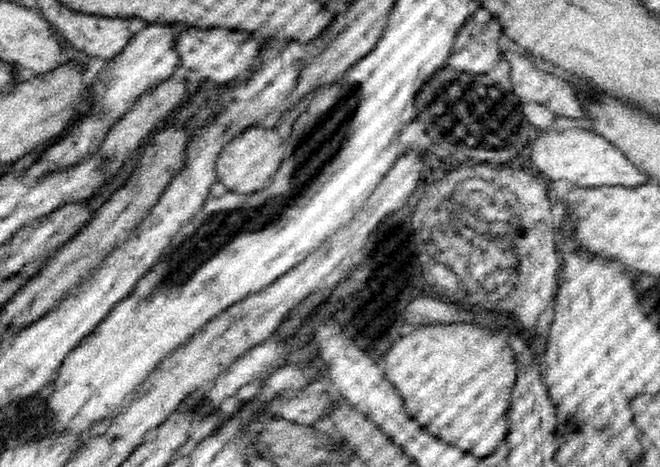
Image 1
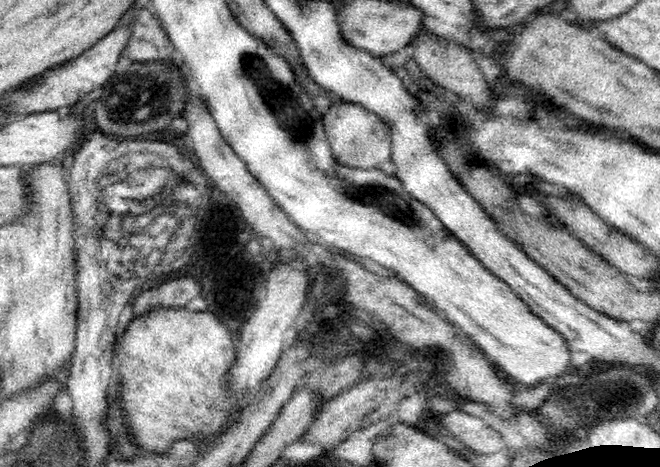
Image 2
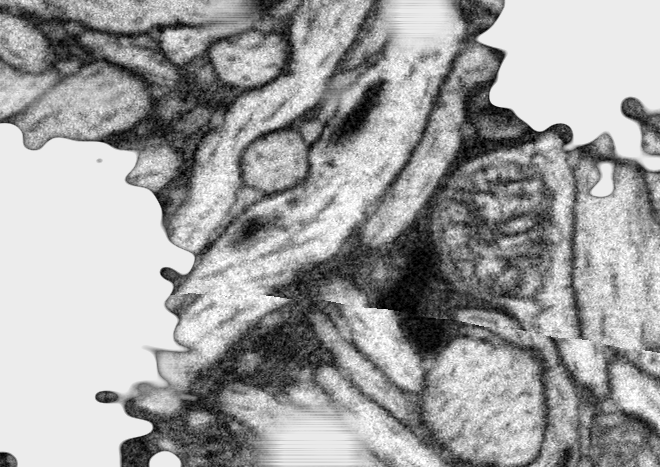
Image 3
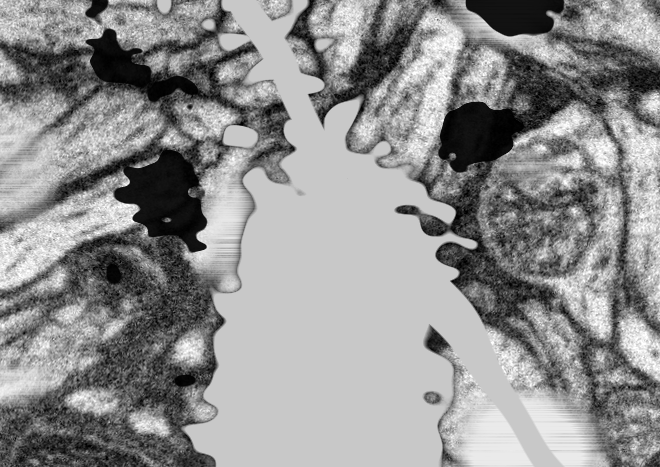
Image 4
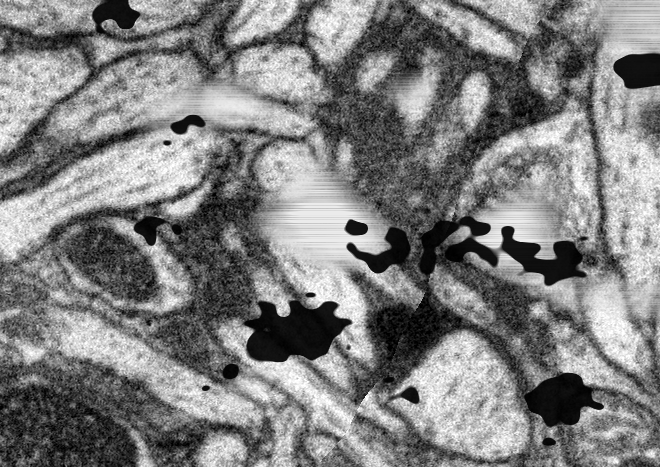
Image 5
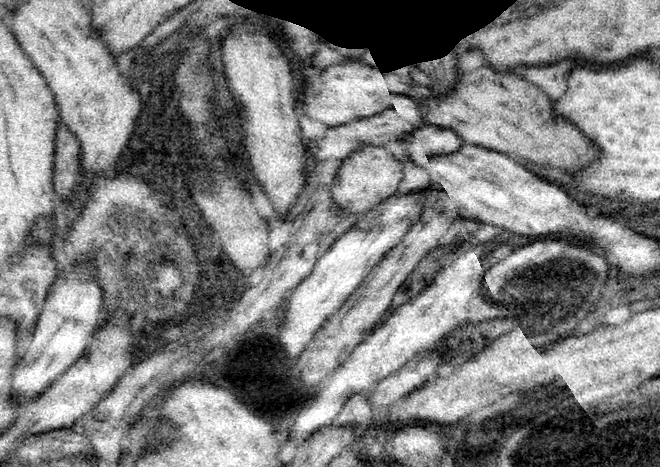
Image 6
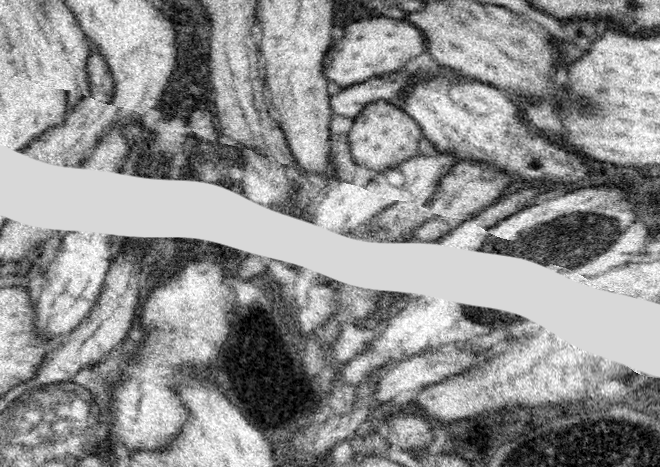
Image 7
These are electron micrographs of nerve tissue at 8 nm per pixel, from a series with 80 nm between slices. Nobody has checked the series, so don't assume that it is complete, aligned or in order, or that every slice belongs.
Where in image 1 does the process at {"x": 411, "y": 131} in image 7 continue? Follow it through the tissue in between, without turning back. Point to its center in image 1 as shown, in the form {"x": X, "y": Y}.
{"x": 249, "y": 164}

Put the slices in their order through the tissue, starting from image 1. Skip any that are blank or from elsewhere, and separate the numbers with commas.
1, 2, 3, 4, 5, 6, 7

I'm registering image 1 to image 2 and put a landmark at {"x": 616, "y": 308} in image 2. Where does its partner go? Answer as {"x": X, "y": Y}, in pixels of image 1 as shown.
{"x": 14, "y": 318}

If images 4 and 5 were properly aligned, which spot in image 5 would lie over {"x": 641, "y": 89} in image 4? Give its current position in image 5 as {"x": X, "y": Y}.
{"x": 639, "y": 98}

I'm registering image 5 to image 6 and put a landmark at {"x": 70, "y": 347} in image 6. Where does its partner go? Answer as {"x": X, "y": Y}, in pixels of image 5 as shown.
{"x": 591, "y": 305}

